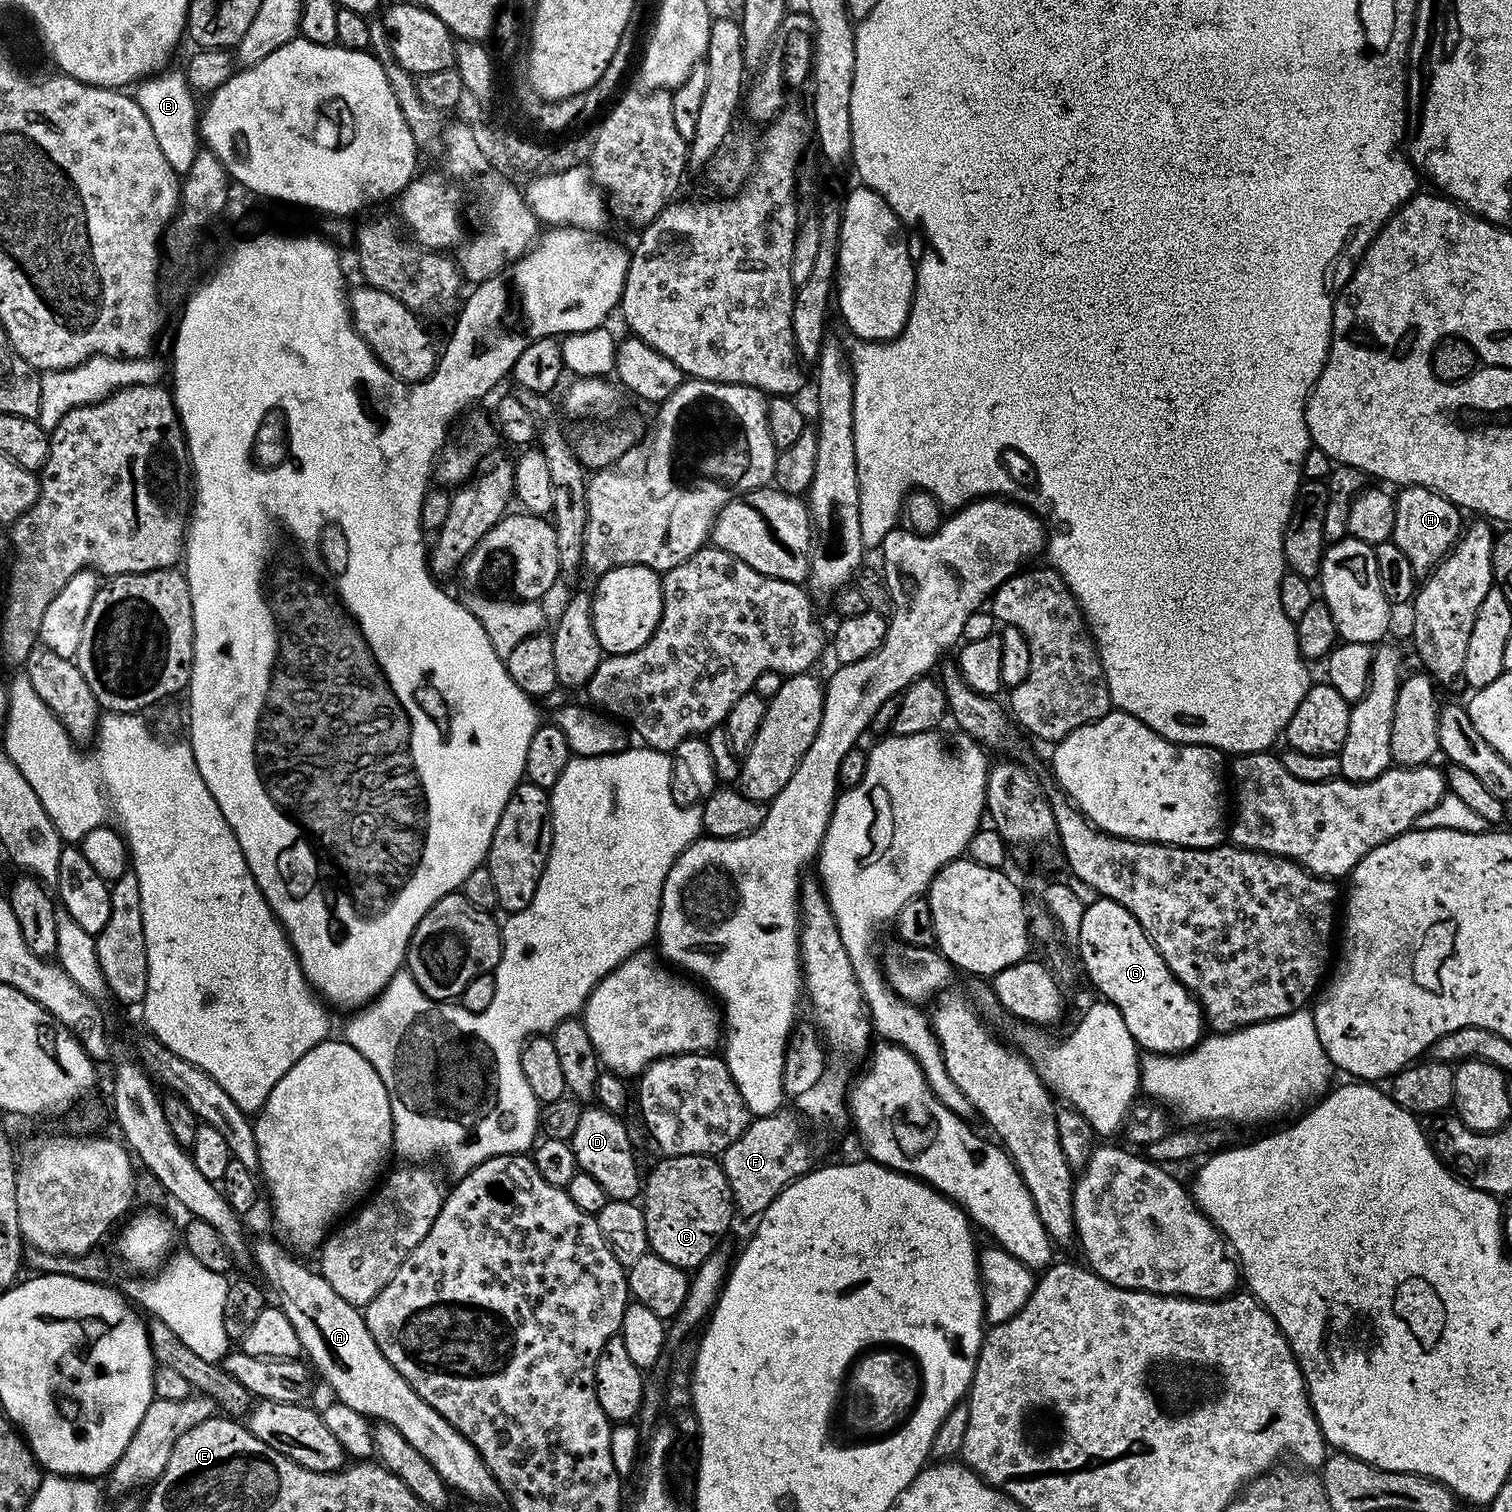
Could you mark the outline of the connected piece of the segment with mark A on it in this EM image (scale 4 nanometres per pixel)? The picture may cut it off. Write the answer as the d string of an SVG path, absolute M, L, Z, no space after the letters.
M270 1238L254 1240L250 1246L253 1265L258 1266L259 1275L269 1284L267 1287L272 1288L278 1298L277 1307L283 1310L298 1333L305 1357L336 1394L335 1399L350 1410L358 1410L358 1414L367 1416L369 1421L394 1426L394 1430L438 1470L444 1483L455 1493L461 1492L472 1500L501 1499L498 1482L486 1462L482 1462L476 1447L390 1366L382 1350L378 1350L378 1342L374 1342L361 1309L341 1298L319 1271L300 1264L288 1254L289 1249L280 1244Z

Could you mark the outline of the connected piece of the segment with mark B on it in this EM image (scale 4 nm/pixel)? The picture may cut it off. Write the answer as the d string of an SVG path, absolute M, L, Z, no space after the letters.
M179 69L162 70L153 76L139 81L134 90L138 106L149 119L153 127L154 138L162 149L162 154L176 174L183 176L190 170L190 165L200 151L199 109L196 108L195 93L191 90L185 73Z

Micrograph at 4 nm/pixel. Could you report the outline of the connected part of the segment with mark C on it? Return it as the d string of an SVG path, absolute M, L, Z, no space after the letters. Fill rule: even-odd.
M664 1156L653 1166L647 1169L646 1175L642 1180L642 1207L644 1217L646 1218L646 1238L648 1239L649 1249L658 1254L658 1258L666 1258L666 1262L674 1262L674 1266L685 1270L694 1270L702 1262L706 1262L706 1258L710 1258L710 1254L721 1247L724 1235L728 1232L728 1227L732 1224L732 1216L734 1217L734 1205L732 1202L732 1191L730 1190L730 1182L726 1182L726 1174L723 1166L720 1165L719 1159L711 1156Z

